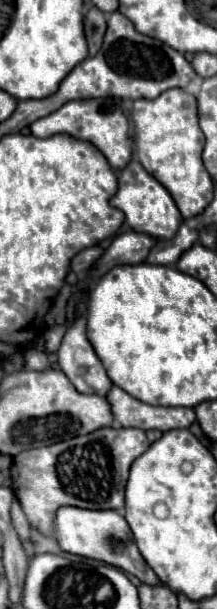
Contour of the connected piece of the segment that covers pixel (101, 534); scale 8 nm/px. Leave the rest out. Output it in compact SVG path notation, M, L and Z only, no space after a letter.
M63 506L57 510L57 516L55 516L55 538L65 552L101 560L105 564L121 568L137 576L143 584L163 586L163 582L157 578L157 574L149 568L149 564L143 560L141 552L137 550L137 544L133 540L127 520L115 510L83 510L73 506Z

